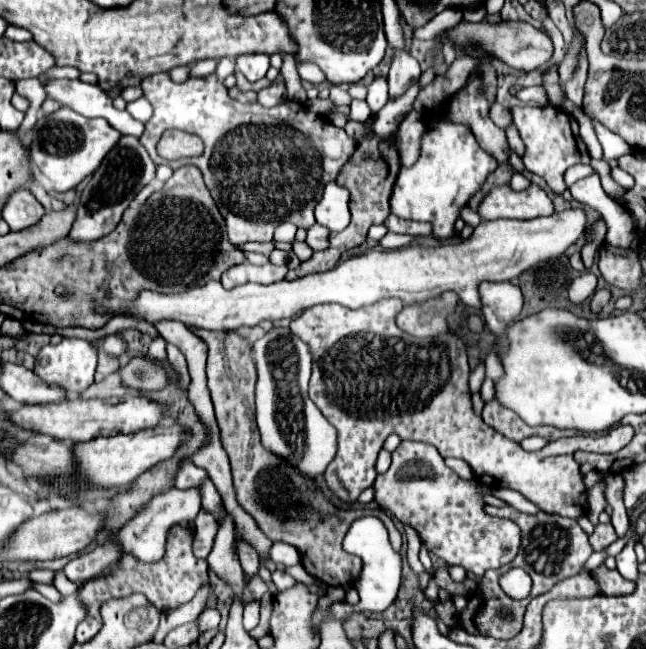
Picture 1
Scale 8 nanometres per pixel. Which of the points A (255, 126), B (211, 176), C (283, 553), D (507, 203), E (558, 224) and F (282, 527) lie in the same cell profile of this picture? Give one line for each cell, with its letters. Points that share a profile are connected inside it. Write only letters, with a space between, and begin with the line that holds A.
A B
C
D
E
F

